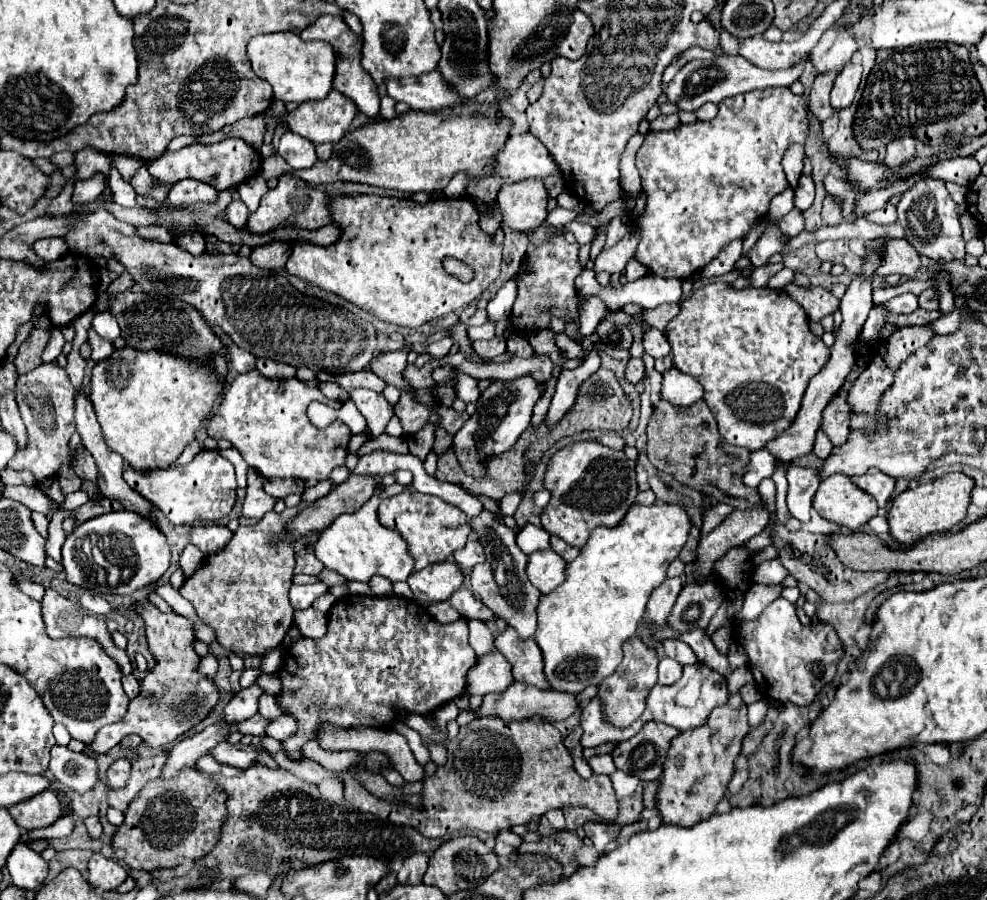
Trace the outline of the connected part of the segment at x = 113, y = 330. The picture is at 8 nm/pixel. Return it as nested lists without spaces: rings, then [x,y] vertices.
[[[100,312],[94,316],[92,320],[92,328],[104,338],[104,340],[116,340],[120,336],[120,328],[118,328],[118,322],[114,320],[114,316],[110,316],[110,312]]]

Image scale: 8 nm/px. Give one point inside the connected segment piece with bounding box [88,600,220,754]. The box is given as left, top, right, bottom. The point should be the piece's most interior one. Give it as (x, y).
(174, 696)

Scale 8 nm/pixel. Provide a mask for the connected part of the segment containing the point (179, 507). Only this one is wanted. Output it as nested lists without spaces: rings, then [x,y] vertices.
[[[200,452],[186,466],[170,466],[148,474],[138,474],[132,468],[124,470],[126,484],[140,496],[158,506],[172,524],[194,524],[200,520],[218,520],[228,516],[236,502],[236,480],[234,466],[224,460],[218,452]]]

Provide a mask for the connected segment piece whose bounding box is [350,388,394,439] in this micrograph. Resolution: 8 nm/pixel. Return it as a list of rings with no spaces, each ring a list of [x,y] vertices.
[[[364,388],[352,390],[350,400],[356,404],[360,414],[368,420],[368,428],[372,432],[373,439],[376,439],[376,436],[380,436],[384,432],[386,424],[394,416],[392,406],[388,404],[388,400],[382,394],[372,392],[372,390],[364,390]]]

